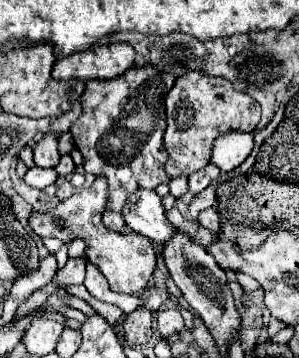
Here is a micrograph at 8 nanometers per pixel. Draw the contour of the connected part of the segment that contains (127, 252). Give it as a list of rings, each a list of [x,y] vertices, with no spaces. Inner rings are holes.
[[[95,178],[93,186],[81,192],[75,192],[71,198],[59,202],[57,208],[49,212],[31,212],[29,214],[29,226],[37,236],[53,236],[61,238],[63,242],[81,238],[87,244],[87,258],[91,264],[95,264],[101,274],[107,278],[111,290],[123,292],[123,294],[141,294],[145,288],[145,280],[151,278],[157,266],[157,256],[154,252],[153,245],[145,236],[133,234],[133,232],[111,232],[103,226],[101,222],[101,210],[107,204],[107,180]],[[63,218],[65,220],[65,230],[59,230],[55,226],[55,220]]]

